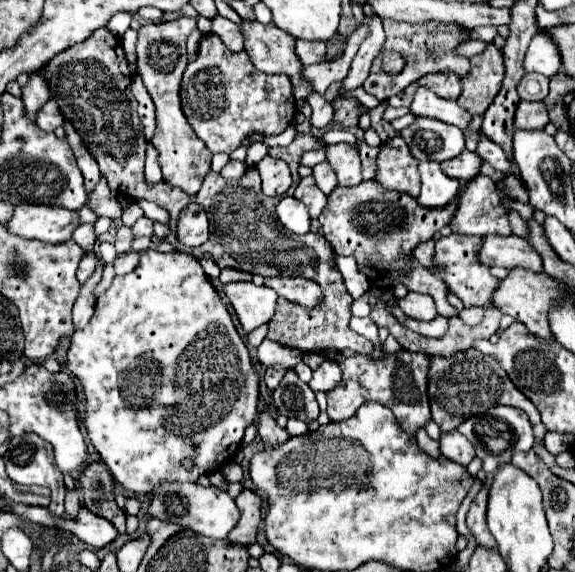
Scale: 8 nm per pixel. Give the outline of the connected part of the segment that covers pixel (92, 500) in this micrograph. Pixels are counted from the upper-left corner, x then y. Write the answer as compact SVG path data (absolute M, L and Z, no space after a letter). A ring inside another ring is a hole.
M92 464L80 478L82 486L82 500L88 510L94 514L106 518L116 526L120 534L124 534L124 520L126 514L118 508L114 502L114 490L112 490L112 474L102 464Z

